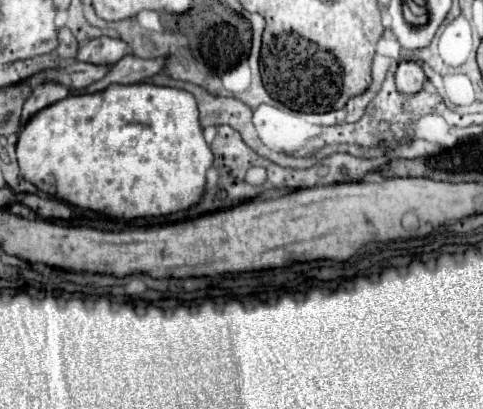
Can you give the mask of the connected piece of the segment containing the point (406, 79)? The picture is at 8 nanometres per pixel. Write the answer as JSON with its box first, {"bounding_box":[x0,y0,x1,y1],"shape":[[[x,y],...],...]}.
{"bounding_box":[396,61,424,93],"shape":[[[402,61],[396,67],[396,87],[402,93],[416,93],[424,85],[424,71],[416,61]]]}

